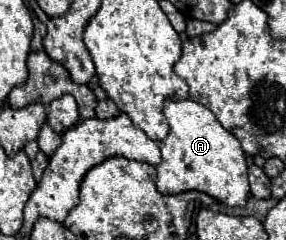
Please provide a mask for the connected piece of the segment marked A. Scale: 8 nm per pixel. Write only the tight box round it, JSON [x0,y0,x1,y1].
[156,98,250,206]

